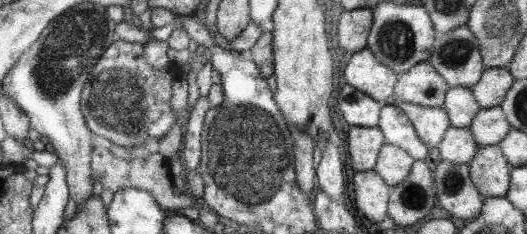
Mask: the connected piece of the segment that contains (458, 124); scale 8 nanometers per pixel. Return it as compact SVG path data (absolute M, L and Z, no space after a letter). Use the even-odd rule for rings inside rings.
M464 86L450 88L445 96L444 108L456 128L468 128L480 111L481 105L473 95L473 89Z

